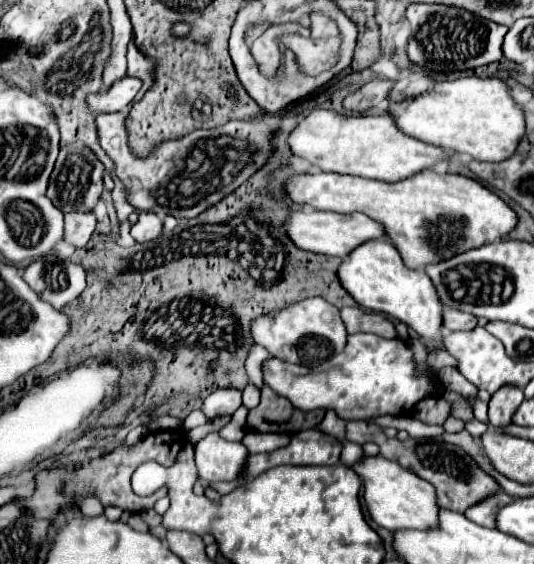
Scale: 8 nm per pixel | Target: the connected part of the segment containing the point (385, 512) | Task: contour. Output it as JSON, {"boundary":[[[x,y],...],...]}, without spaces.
{"boundary":[[[382,455],[366,457],[362,463],[356,463],[354,469],[364,481],[364,499],[366,499],[372,519],[378,525],[390,529],[392,533],[406,531],[406,529],[428,531],[428,529],[438,527],[440,505],[438,505],[436,489],[432,487],[432,483],[428,483],[428,481],[420,479],[416,473],[400,467],[400,463],[384,459]]]}

